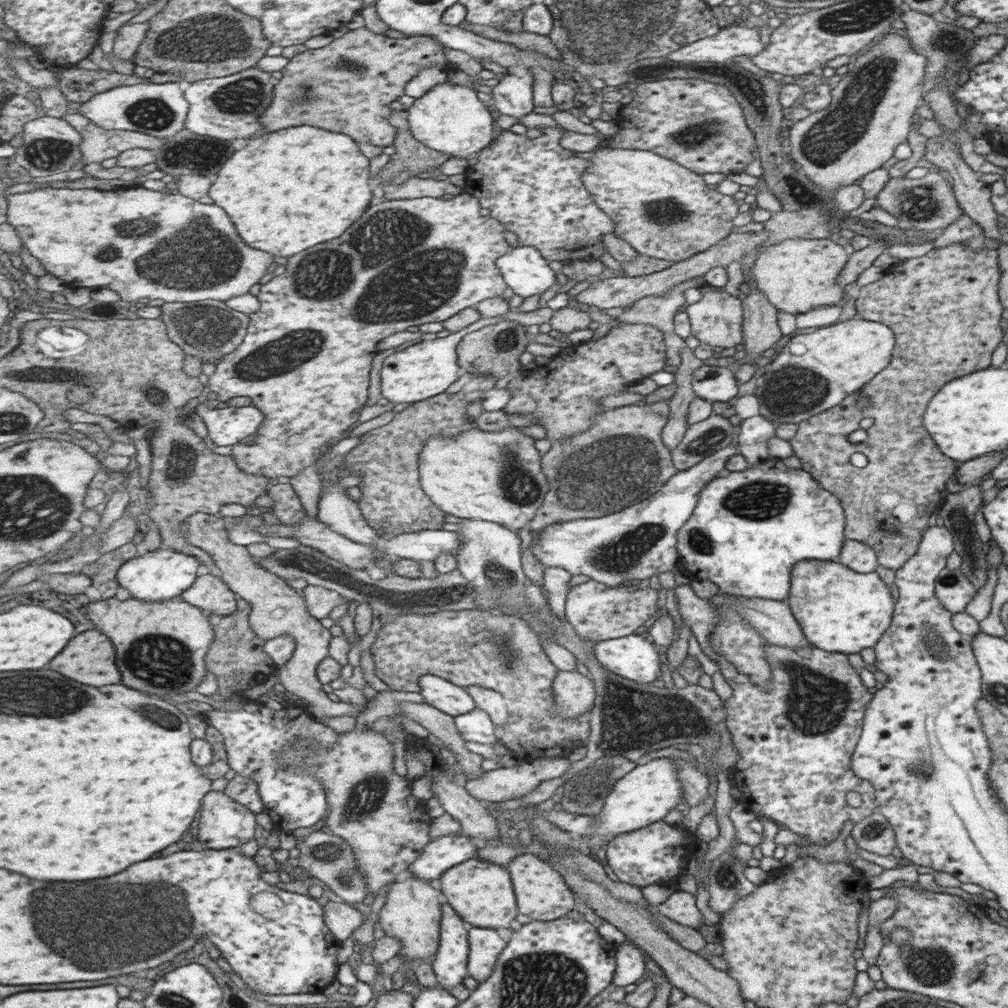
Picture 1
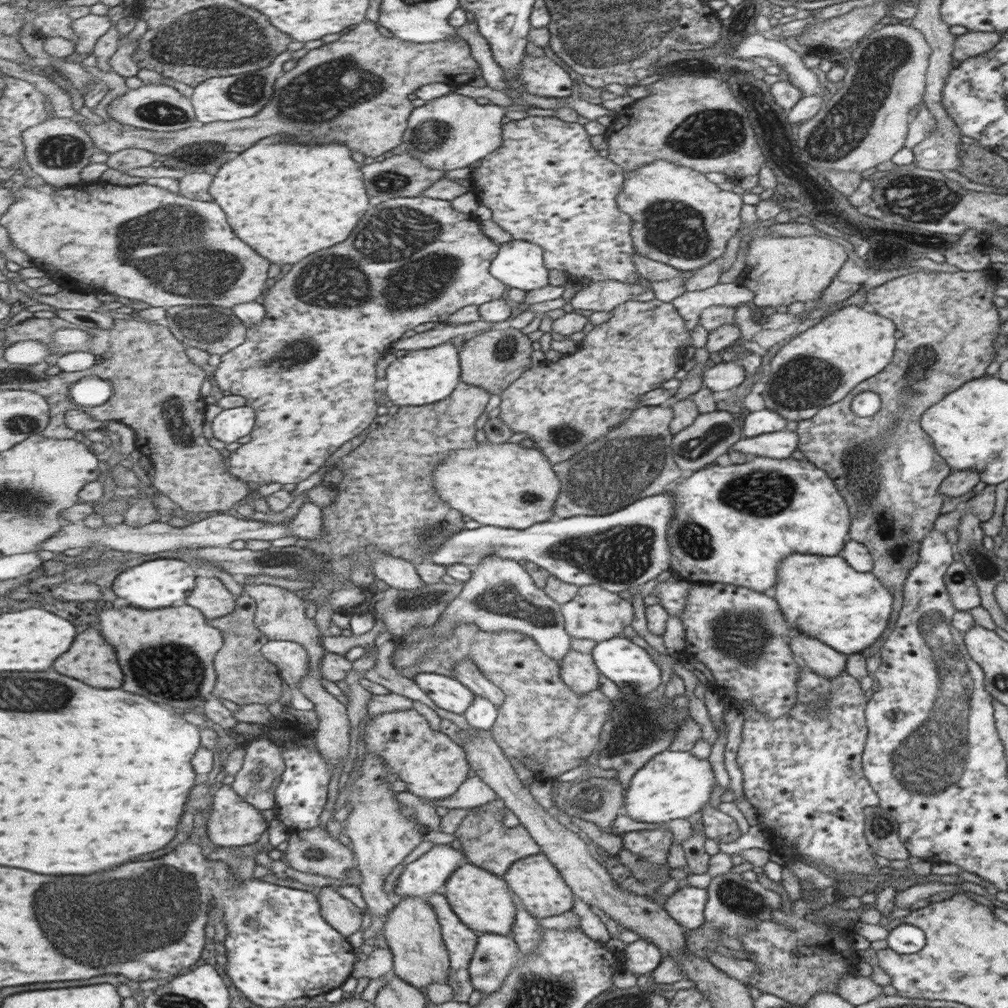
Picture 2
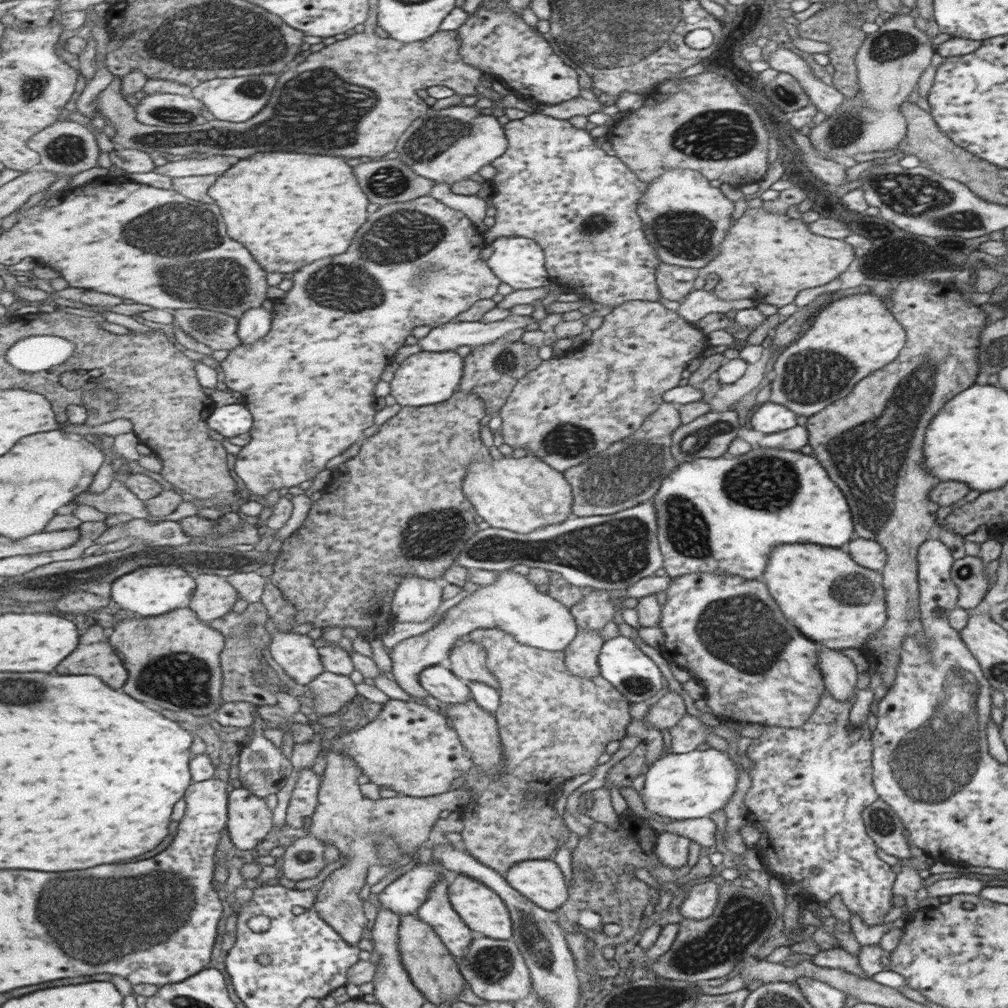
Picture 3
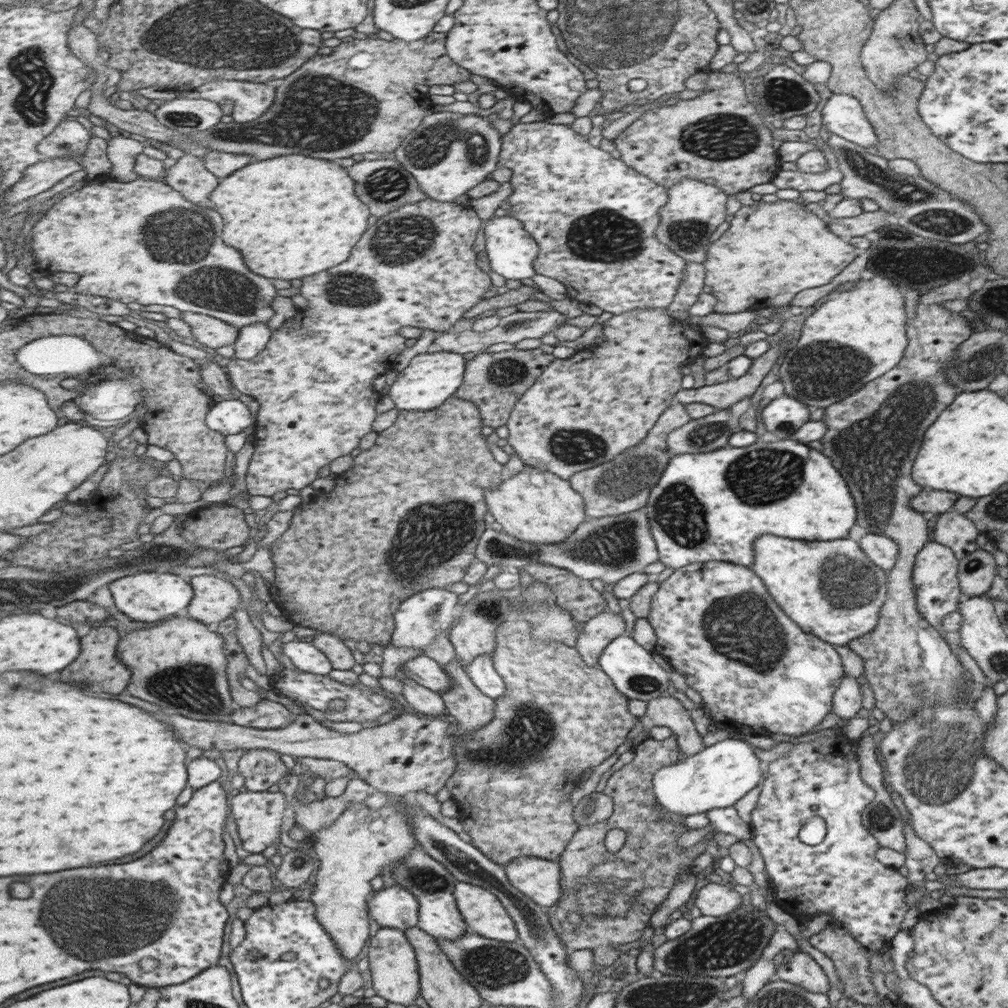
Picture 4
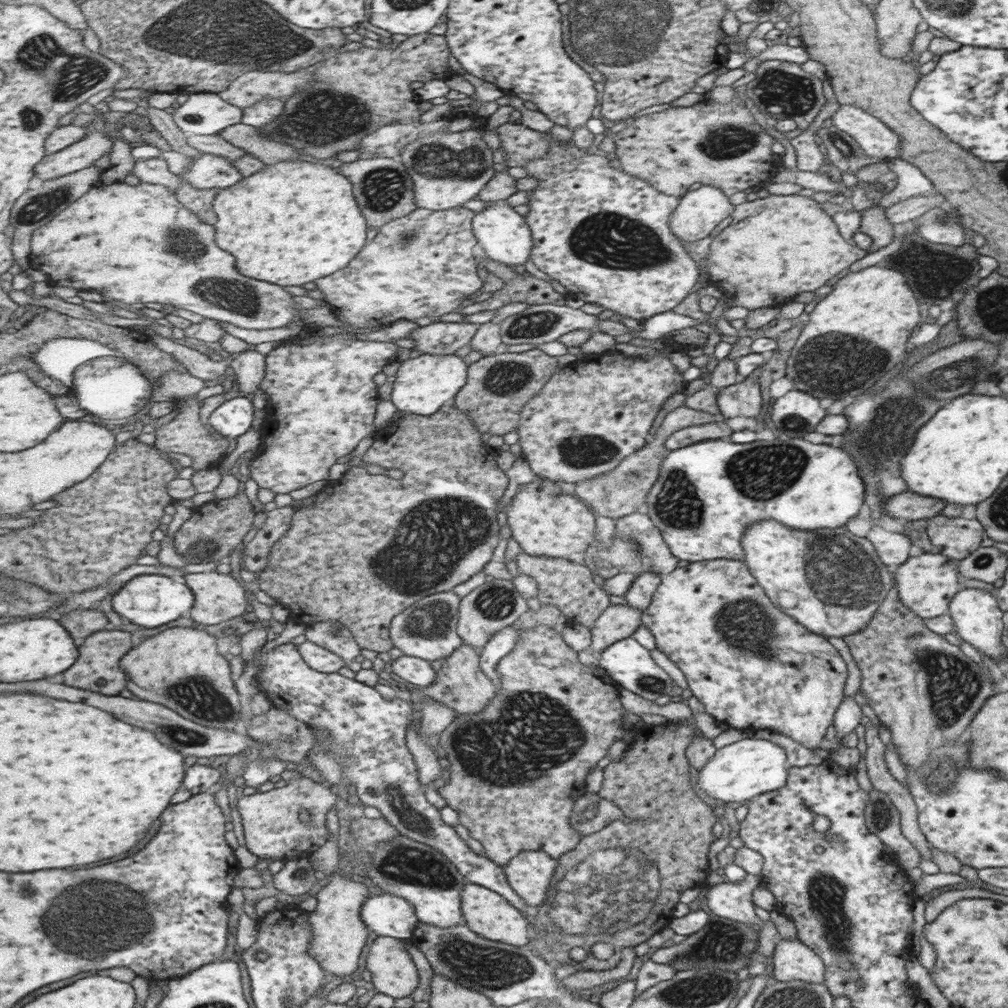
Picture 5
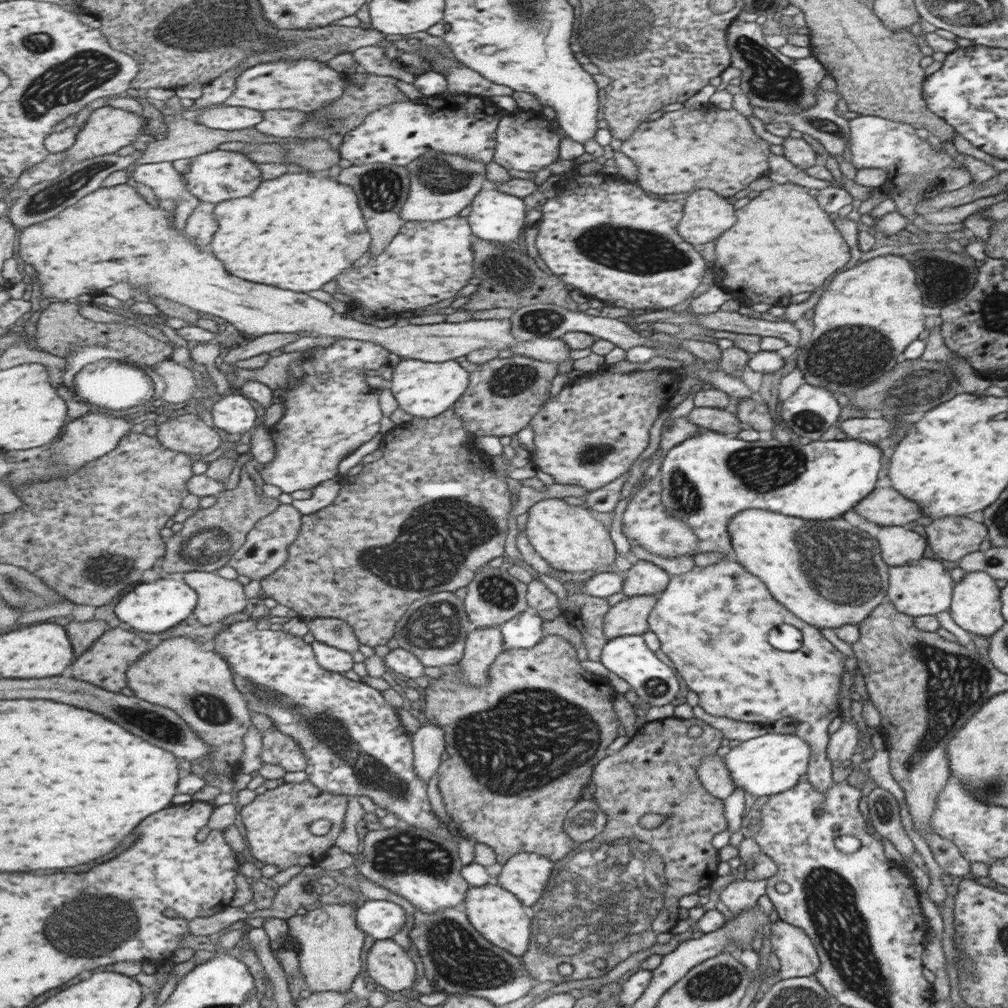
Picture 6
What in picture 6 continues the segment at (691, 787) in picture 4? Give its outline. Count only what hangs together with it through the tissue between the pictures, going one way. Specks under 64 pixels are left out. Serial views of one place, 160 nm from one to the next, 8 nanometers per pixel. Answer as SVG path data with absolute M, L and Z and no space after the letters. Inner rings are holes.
M765 733L751 740L740 741L739 745L730 748L724 763L736 787L760 798L797 785L806 776L812 756L809 743L795 733Z

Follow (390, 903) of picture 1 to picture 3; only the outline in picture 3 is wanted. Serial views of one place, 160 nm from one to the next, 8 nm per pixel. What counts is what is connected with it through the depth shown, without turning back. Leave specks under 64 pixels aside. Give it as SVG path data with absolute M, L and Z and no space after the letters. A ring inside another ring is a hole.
M418 914L403 915L401 919L399 950L416 987L426 996L428 1002L435 1006L443 1003L456 1004L455 1000L458 1000L459 995L468 988L466 979L460 971L459 961L441 941L435 929Z

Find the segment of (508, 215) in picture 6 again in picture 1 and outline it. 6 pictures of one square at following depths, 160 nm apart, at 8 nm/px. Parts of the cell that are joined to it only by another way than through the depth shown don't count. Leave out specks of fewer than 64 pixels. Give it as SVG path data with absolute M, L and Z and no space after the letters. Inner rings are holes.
M518 244L514 248L511 247L505 254L497 258L495 265L509 288L509 293L518 294L523 299L544 292L545 288L555 284L555 276L551 272L551 268L547 266L545 258L540 254L540 251L532 246Z

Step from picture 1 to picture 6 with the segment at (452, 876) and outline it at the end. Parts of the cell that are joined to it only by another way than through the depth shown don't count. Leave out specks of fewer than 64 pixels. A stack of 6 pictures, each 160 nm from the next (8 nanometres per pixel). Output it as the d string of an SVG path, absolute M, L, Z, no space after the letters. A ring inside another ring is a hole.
M490 881L481 887L470 888L464 906L475 930L489 943L499 947L500 950L508 951L513 956L521 957L525 954L531 936L529 932L531 920L523 912L523 904L515 895Z

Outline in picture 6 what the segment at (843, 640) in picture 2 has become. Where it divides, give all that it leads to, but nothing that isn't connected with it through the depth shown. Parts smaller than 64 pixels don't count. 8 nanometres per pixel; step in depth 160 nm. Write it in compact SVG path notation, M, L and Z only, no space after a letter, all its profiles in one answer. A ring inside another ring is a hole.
M747 509L729 522L733 534L732 559L740 563L749 574L756 575L767 587L769 594L797 618L811 626L835 629L843 624L857 625L878 606L888 602L888 569L880 558L880 546L873 534L858 530L853 522L805 522L797 517L773 511Z

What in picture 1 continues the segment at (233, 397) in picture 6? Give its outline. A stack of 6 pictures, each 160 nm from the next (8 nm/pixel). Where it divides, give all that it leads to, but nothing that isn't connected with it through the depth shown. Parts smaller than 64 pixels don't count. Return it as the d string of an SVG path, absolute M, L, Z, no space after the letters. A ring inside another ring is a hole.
M254 405L206 410L201 417L216 446L239 445L241 440L257 435L266 418L265 413Z

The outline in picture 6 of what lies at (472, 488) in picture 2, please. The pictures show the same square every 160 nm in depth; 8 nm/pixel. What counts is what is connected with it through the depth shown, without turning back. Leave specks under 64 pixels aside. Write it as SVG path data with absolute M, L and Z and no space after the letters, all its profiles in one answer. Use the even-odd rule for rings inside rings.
M546 498L529 507L525 536L532 549L553 569L565 572L602 572L612 569L615 550L607 530L589 516L589 509L569 505L561 499Z

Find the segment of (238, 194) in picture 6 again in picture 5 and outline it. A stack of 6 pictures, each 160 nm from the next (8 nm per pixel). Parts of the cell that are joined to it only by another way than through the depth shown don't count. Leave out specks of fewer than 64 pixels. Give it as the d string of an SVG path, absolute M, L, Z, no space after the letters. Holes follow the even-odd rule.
M202 154L183 174L184 179L199 190L217 188L218 192L244 180L244 174L224 156Z

